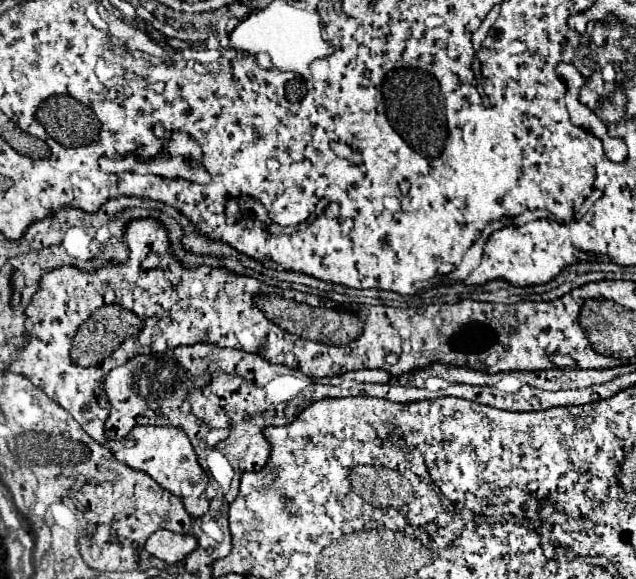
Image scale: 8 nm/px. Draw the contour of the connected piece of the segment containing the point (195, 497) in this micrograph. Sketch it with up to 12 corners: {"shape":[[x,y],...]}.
{"shape":[[135,426],[111,452],[209,511],[207,474],[181,428]]}

